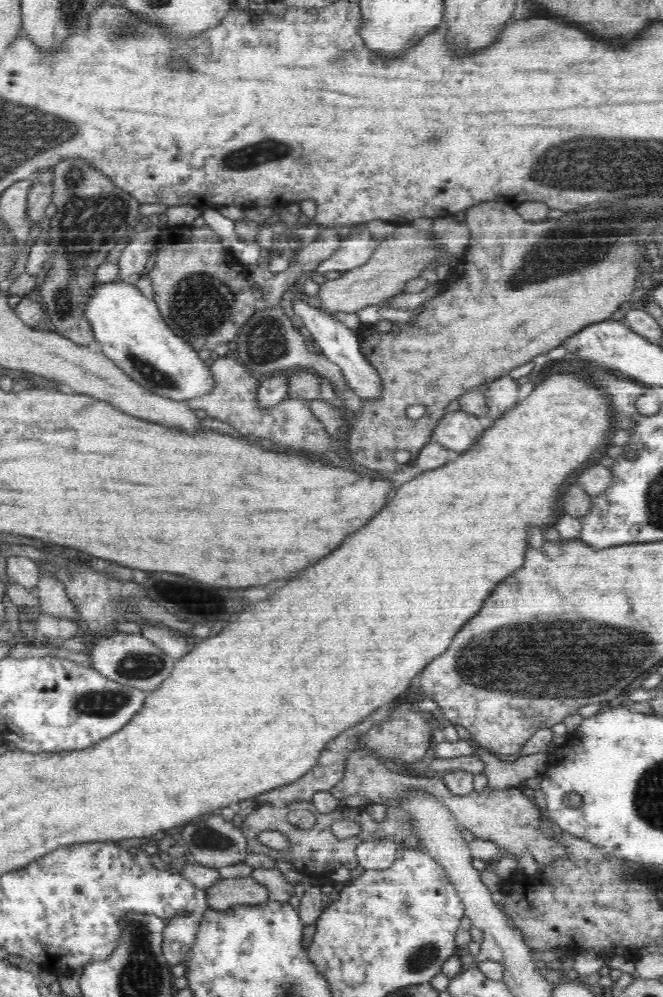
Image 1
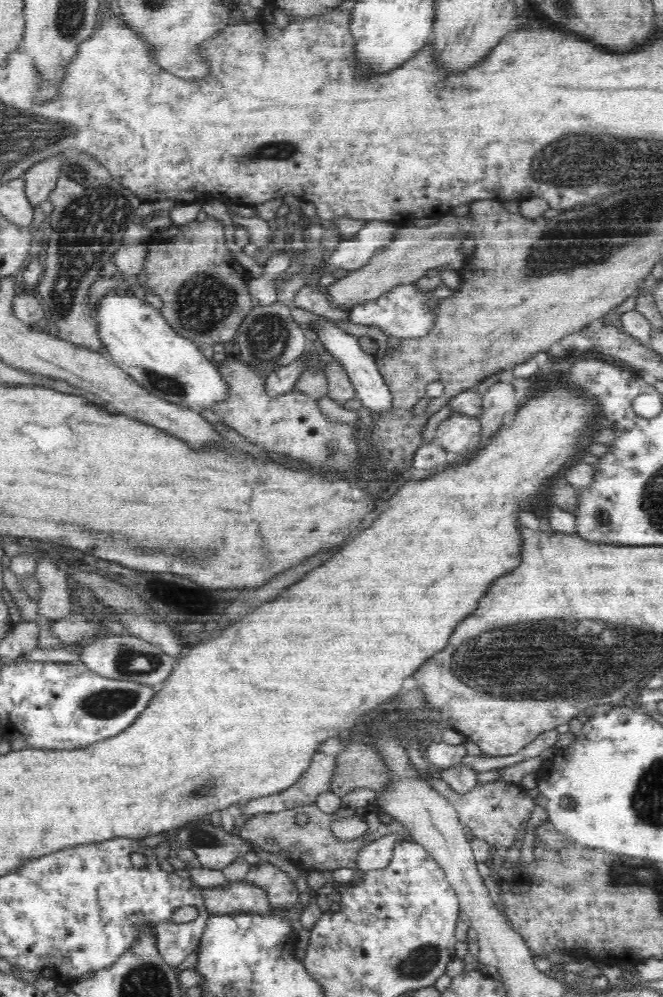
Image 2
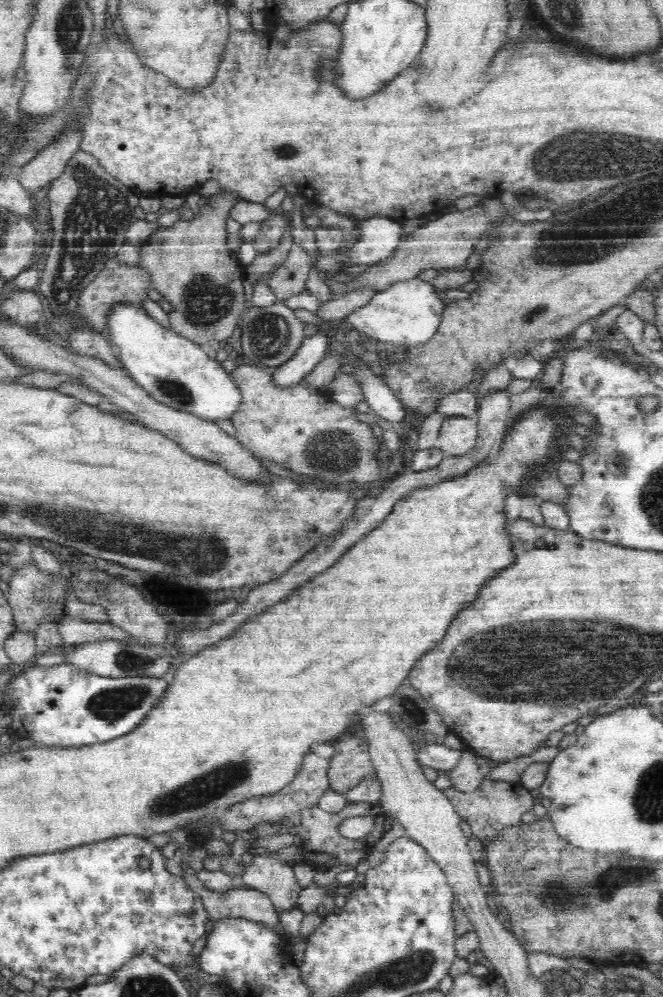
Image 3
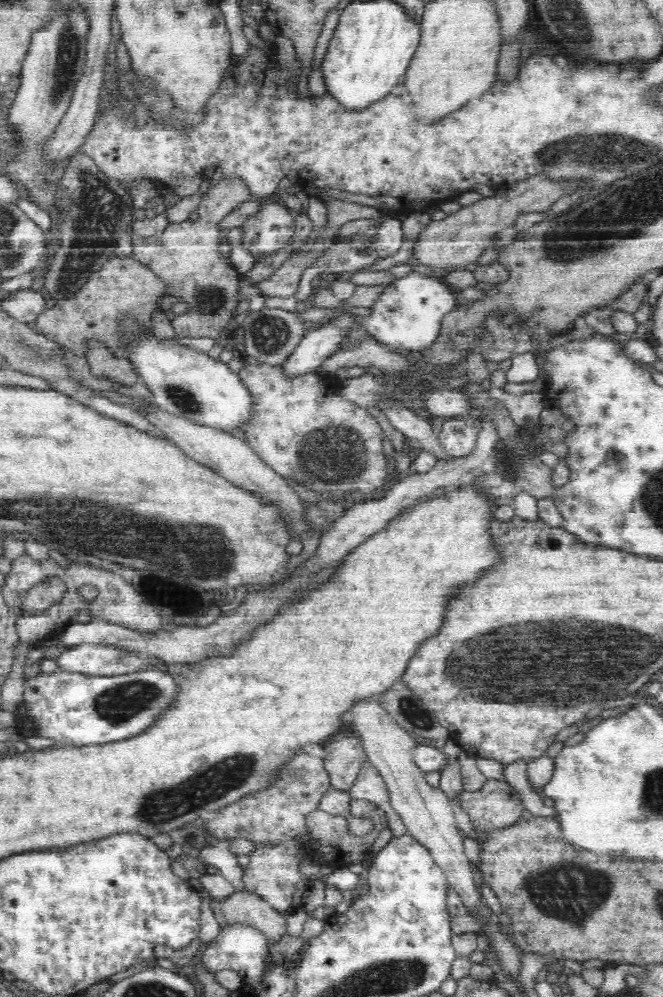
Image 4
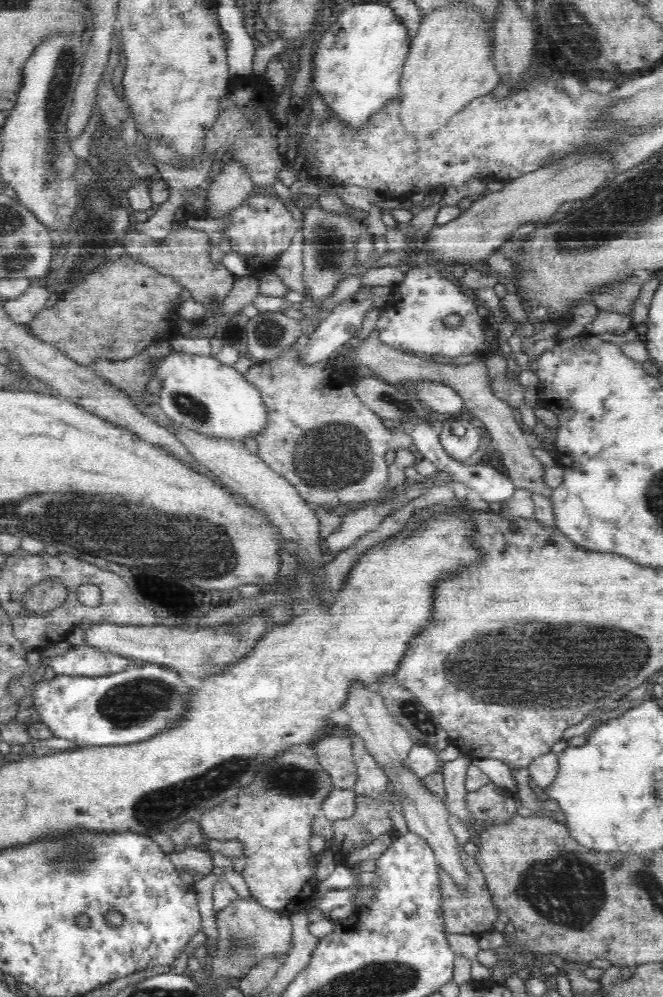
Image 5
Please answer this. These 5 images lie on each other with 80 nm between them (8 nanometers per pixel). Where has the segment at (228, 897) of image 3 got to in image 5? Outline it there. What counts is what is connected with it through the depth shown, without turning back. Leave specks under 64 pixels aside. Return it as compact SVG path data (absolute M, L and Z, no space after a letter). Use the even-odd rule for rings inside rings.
M239 896L232 904L219 910L215 914L215 919L217 932L220 932L220 940L211 943L215 951L211 951L213 963L206 977L211 980L220 980L227 975L242 978L262 959L269 956L280 956L288 948L292 949L293 924L290 922L289 914L263 907L252 897Z

